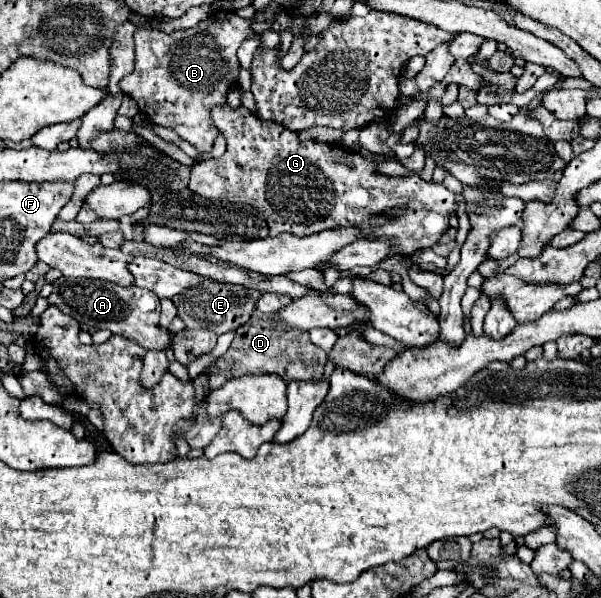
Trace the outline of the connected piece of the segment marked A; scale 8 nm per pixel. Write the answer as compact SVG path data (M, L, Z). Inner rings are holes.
M61 277L53 285L53 293L49 295L51 305L59 305L63 313L75 317L79 323L89 325L91 329L109 329L115 335L123 335L147 349L165 349L171 345L171 337L167 329L159 325L159 297L153 291L141 287L119 287L113 283L93 281L93 279L69 279Z

